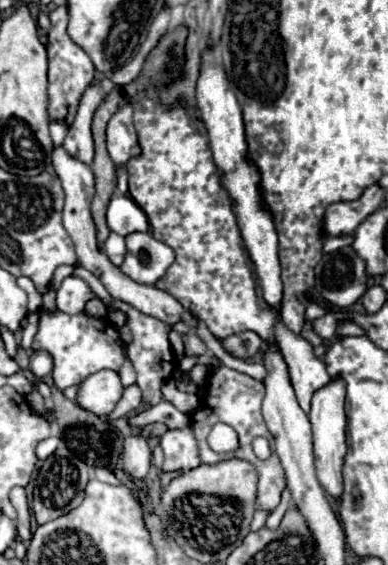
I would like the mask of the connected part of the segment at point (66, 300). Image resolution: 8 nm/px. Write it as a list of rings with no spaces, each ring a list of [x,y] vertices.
[[[67,277],[63,279],[61,287],[57,289],[57,309],[65,311],[65,313],[81,313],[85,303],[93,297],[91,289],[87,287],[87,283],[79,277]]]

